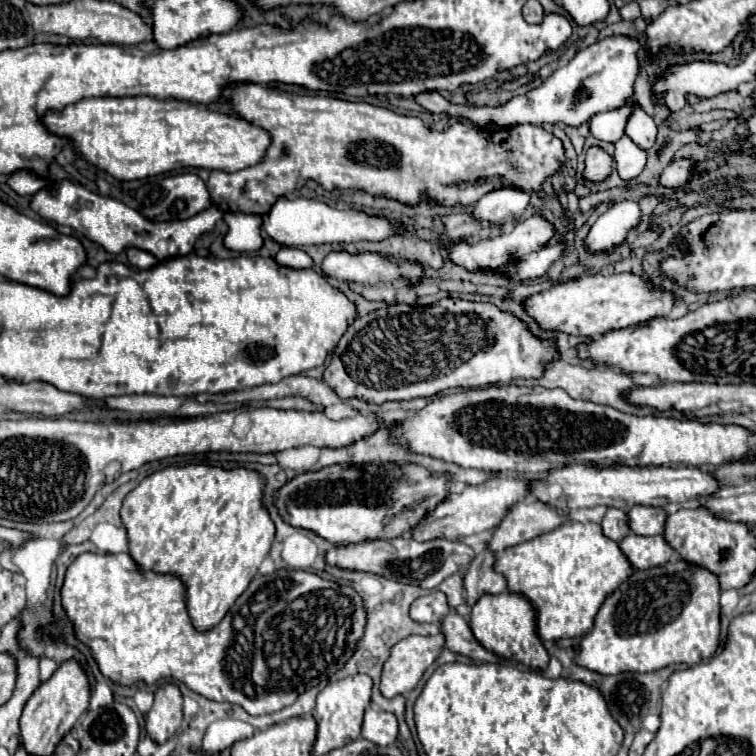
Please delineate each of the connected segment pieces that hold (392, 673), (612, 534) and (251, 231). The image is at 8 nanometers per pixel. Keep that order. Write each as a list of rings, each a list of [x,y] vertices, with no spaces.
[[[443,634],[437,636],[409,636],[395,644],[389,660],[383,666],[381,694],[393,698],[407,694],[421,680],[423,672],[439,658],[445,648]]]
[[[607,508],[607,514],[605,514],[601,526],[603,526],[603,534],[615,542],[621,542],[631,532],[627,512],[619,510],[619,508]]]
[[[227,212],[223,216],[227,224],[227,234],[223,244],[235,252],[257,252],[263,246],[261,226],[263,218],[259,214],[243,214],[243,212]]]

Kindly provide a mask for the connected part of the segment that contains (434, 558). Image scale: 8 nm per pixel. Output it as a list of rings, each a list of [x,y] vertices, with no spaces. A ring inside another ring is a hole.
[[[413,536],[347,544],[345,548],[333,548],[331,552],[327,552],[327,562],[331,566],[375,572],[381,576],[389,576],[391,580],[421,586],[421,588],[437,588],[447,576],[455,574],[459,570],[465,570],[471,560],[473,560],[471,546],[461,544],[459,540],[435,538],[435,540],[427,540],[427,542],[417,542]]]

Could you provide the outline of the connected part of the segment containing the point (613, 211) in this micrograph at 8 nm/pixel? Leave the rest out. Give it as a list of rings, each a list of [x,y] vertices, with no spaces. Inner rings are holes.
[[[635,200],[617,202],[591,226],[585,238],[585,246],[591,254],[611,252],[613,248],[617,248],[627,240],[629,230],[637,228],[639,222],[641,222],[641,208],[637,206]]]

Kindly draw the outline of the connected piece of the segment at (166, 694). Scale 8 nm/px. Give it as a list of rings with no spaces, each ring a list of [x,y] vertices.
[[[163,684],[155,692],[155,702],[145,718],[147,734],[163,744],[169,738],[175,736],[183,722],[183,696],[179,692],[179,686],[175,684]]]

